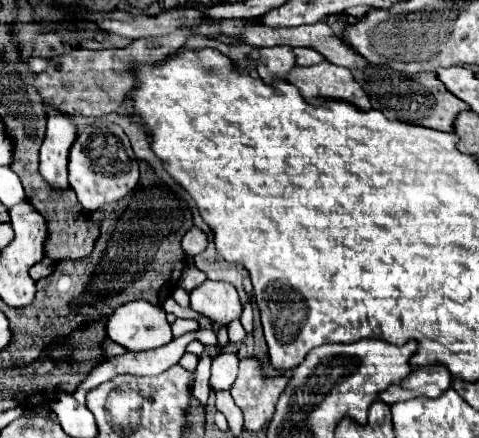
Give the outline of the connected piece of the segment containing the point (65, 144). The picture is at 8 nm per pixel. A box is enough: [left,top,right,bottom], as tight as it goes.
[39,110,77,190]

